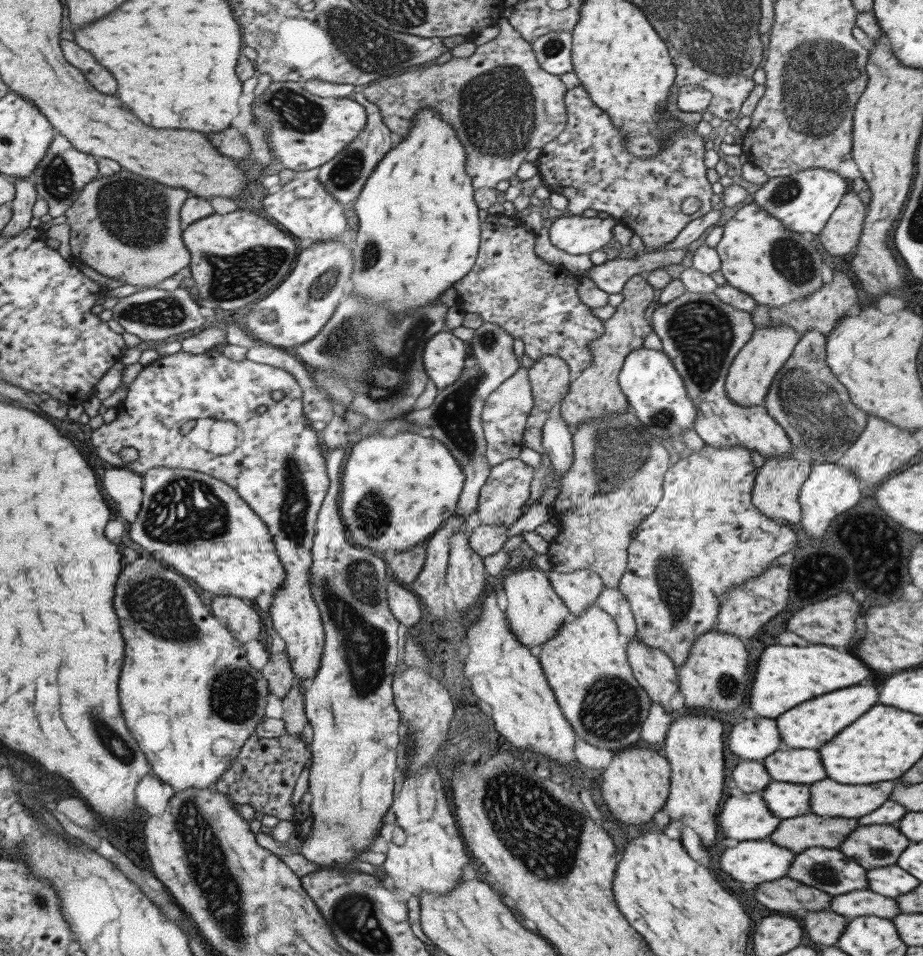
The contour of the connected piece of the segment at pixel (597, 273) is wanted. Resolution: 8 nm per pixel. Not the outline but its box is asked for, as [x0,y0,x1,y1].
[573,246,686,294]

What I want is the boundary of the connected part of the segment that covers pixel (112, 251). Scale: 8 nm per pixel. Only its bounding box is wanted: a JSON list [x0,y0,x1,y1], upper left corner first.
[63,169,190,288]

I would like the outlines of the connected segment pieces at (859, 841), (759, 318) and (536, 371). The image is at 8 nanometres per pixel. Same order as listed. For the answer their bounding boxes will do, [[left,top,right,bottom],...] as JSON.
[[839,824,907,870],[751,272,855,338],[523,355,569,455]]

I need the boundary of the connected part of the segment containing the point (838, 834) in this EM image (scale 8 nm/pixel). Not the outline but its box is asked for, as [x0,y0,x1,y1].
[769,814,857,852]

